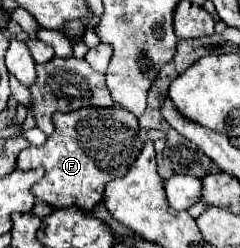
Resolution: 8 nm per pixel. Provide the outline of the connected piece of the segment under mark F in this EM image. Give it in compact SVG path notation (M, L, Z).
M122 105L112 107L82 107L70 113L54 113L52 123L56 131L40 147L26 147L18 153L18 169L44 167L44 177L32 187L32 193L52 205L78 205L92 211L100 203L104 185L116 177L124 177L130 165L138 159L144 143L138 137L136 117Z

